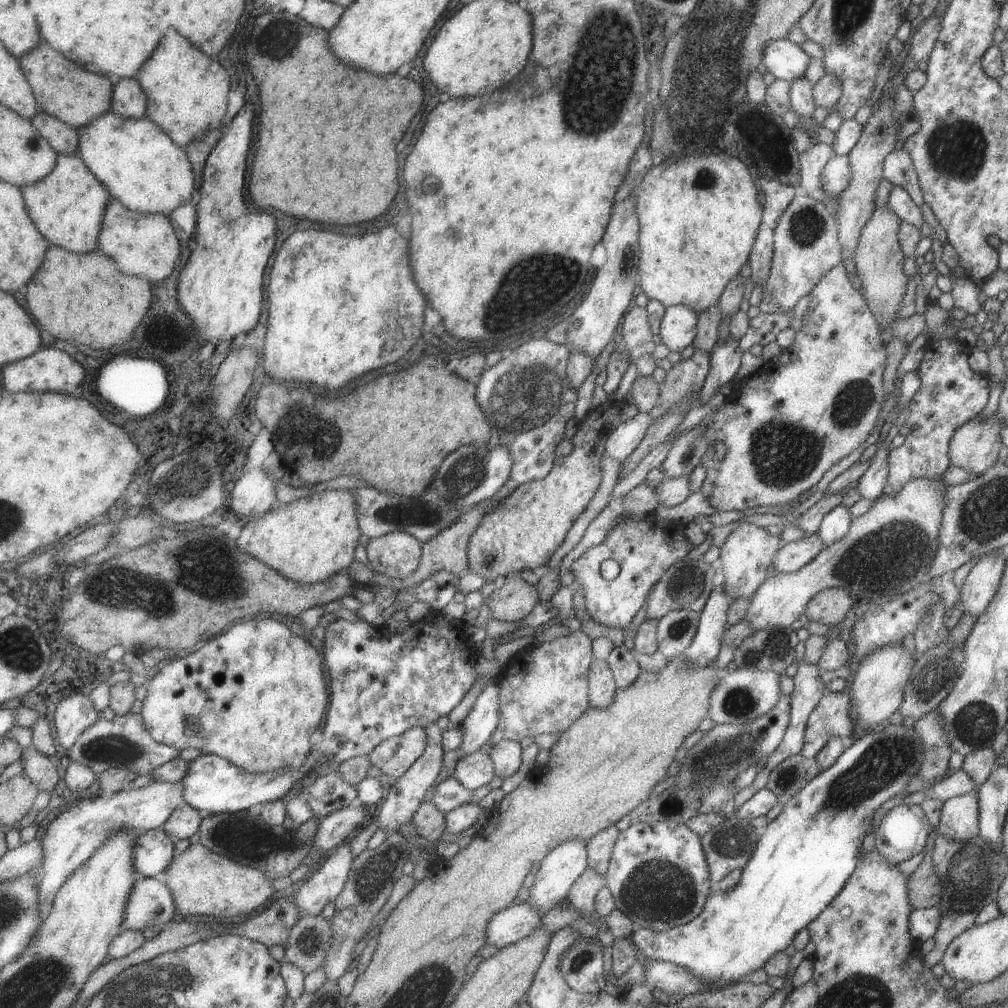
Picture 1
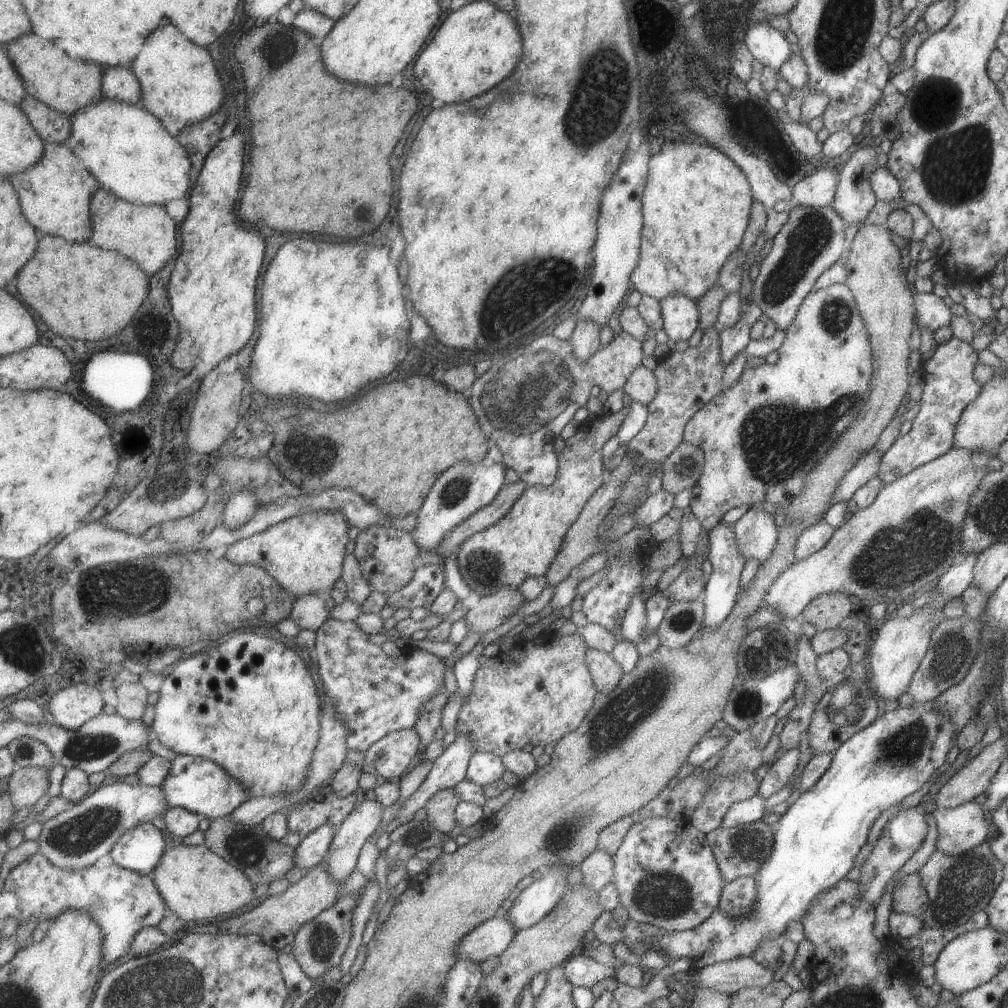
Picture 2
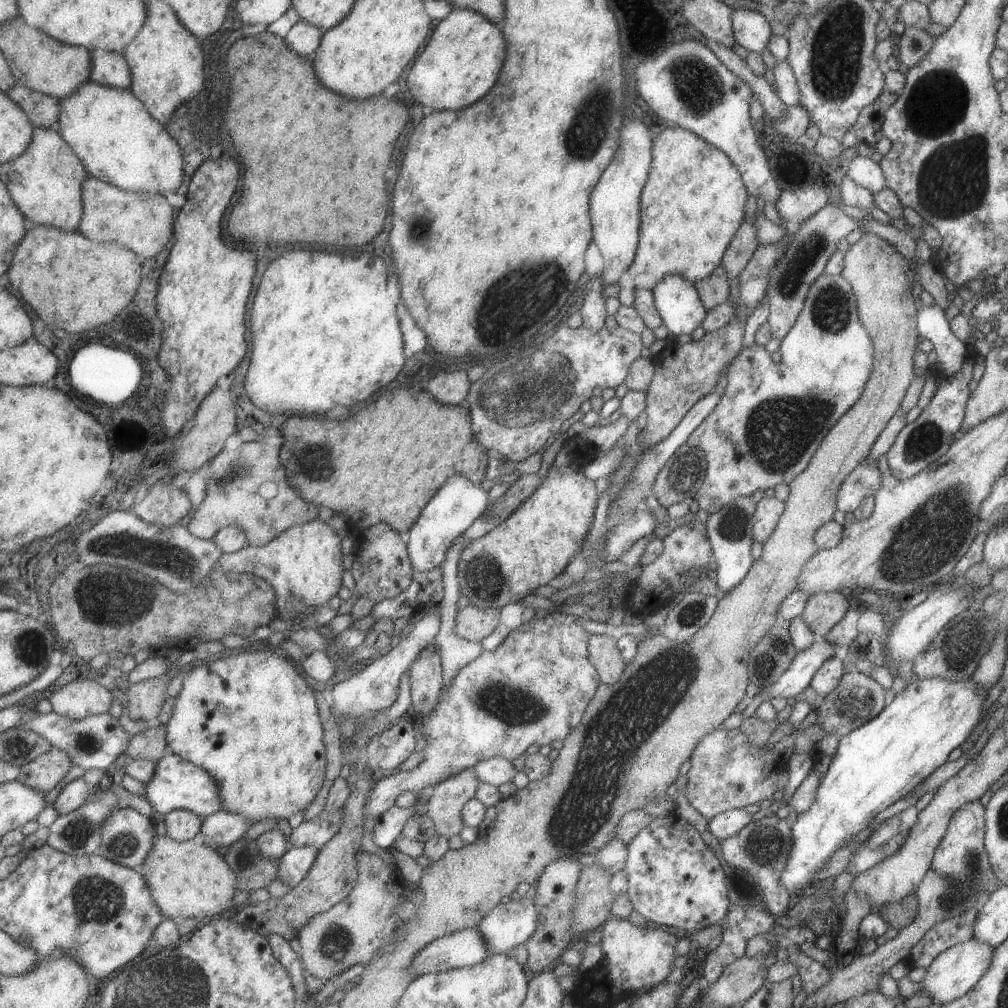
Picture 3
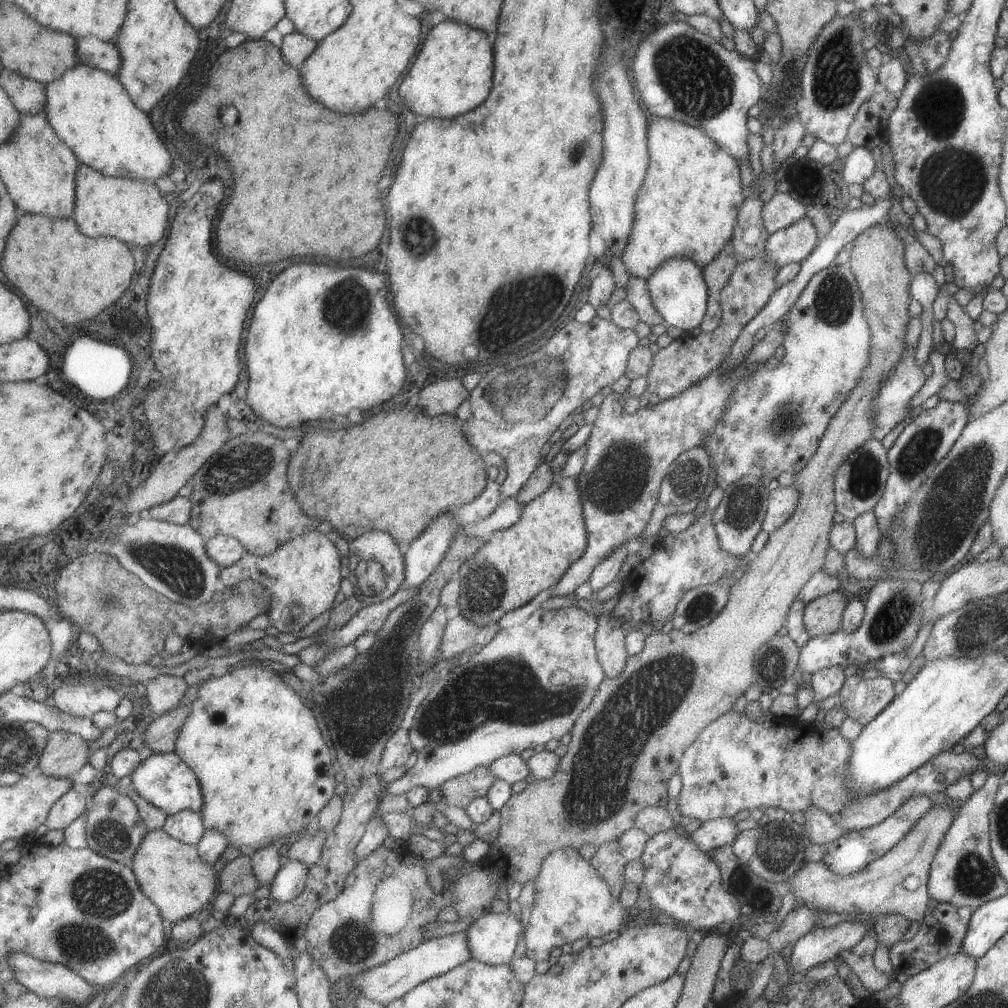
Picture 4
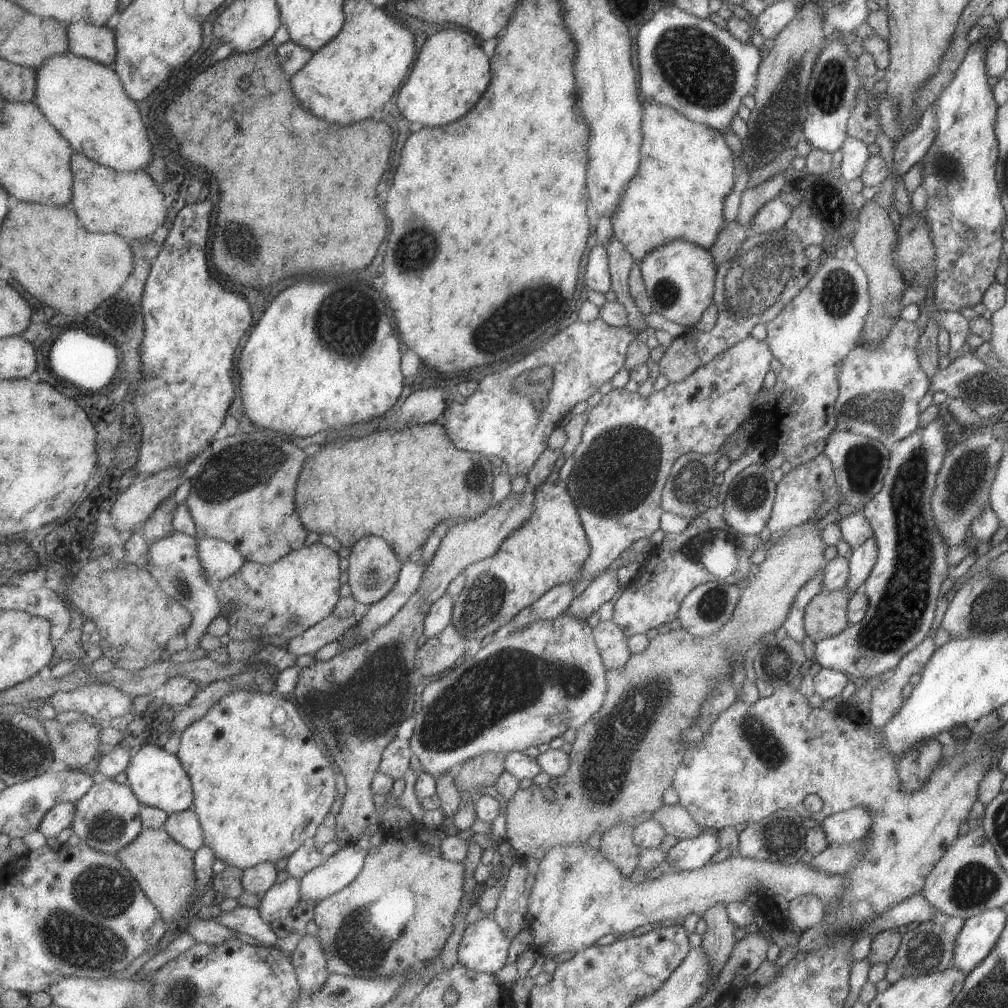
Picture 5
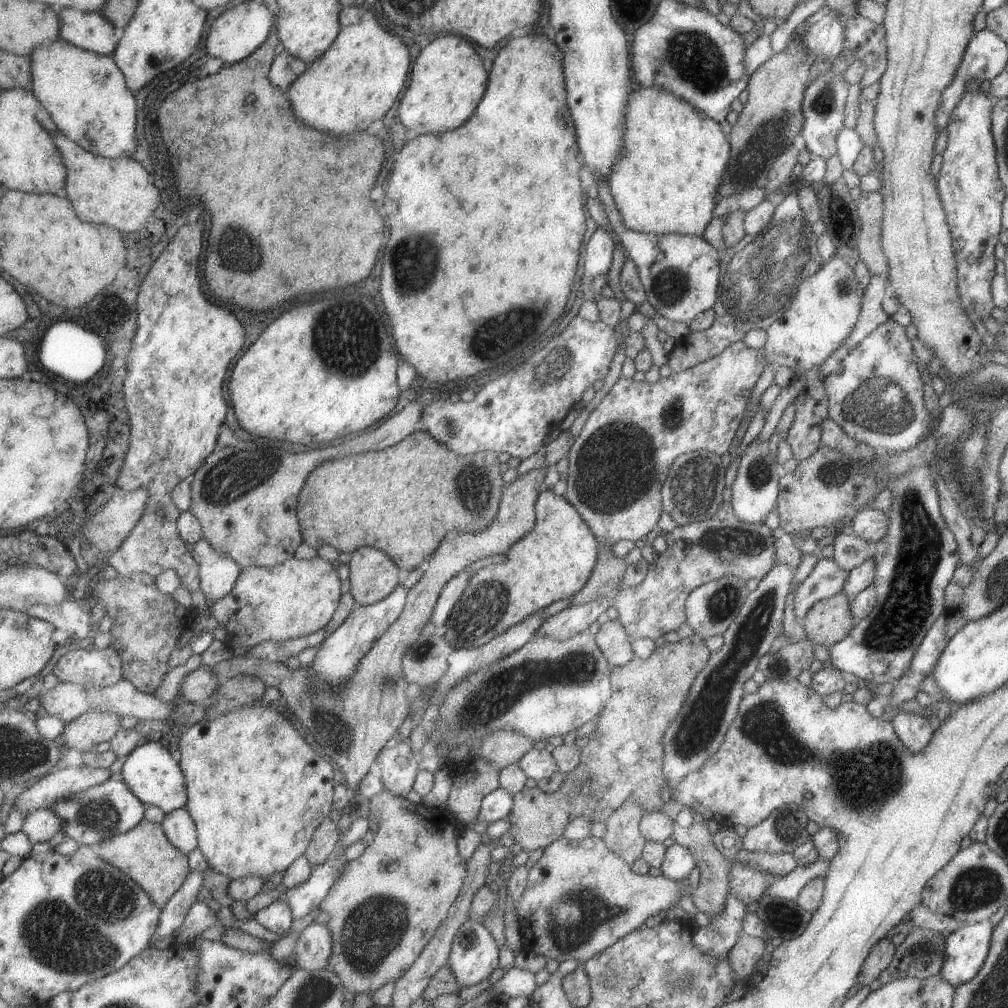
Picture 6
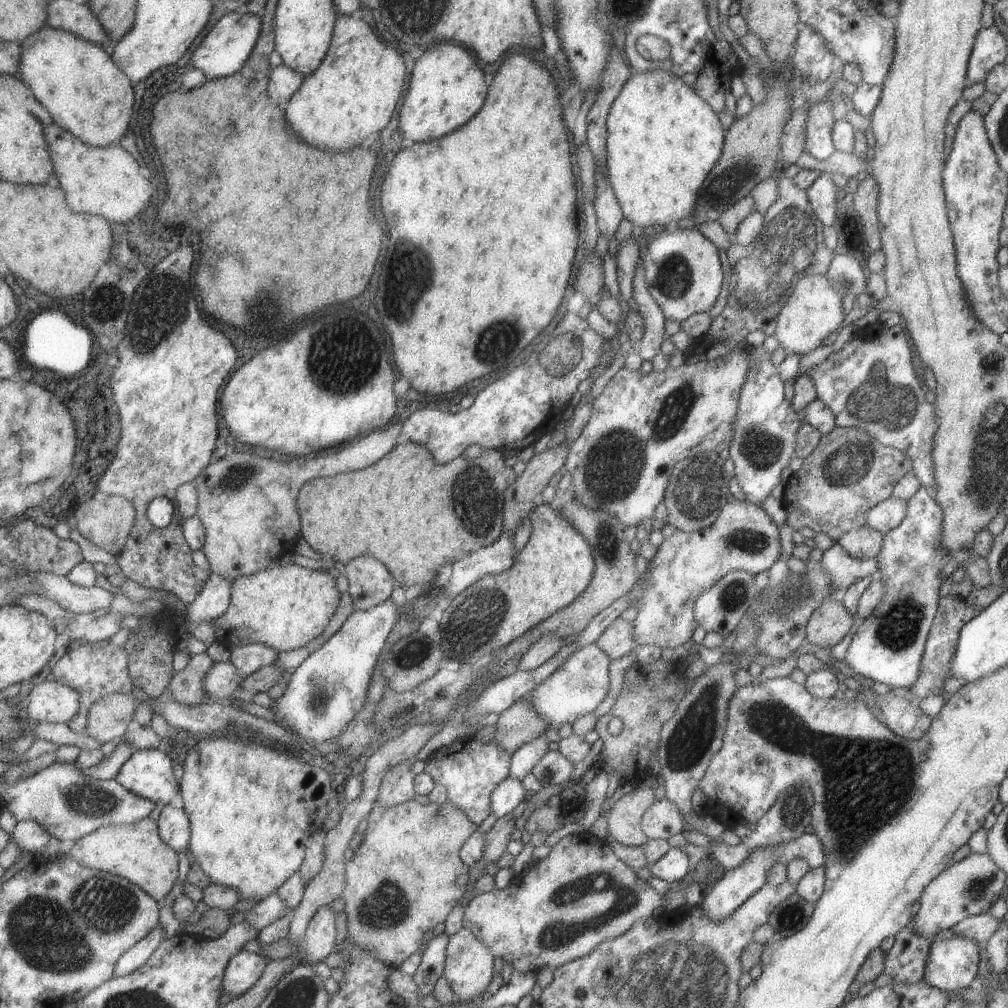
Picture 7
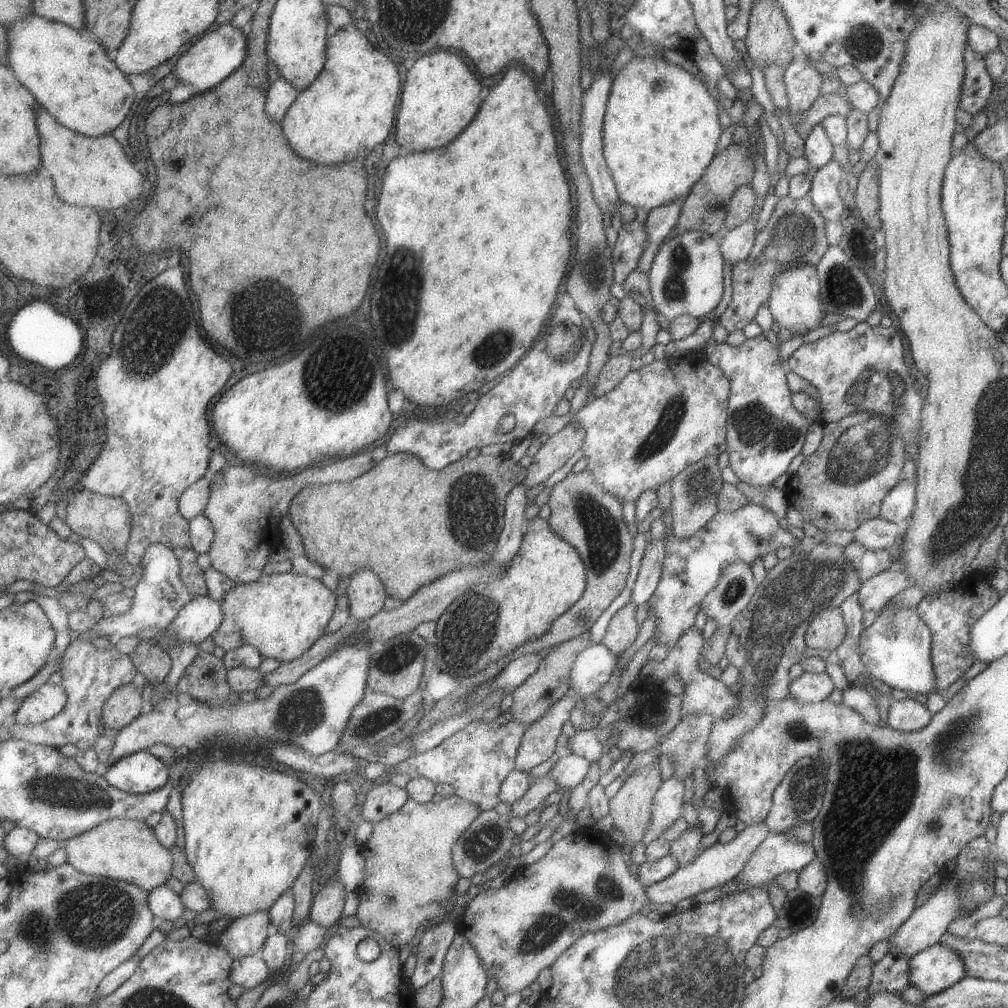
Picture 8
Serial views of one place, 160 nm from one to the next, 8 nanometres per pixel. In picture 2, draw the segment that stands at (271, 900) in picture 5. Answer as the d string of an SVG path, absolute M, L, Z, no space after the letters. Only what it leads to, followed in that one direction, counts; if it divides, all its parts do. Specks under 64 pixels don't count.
M321 825L313 832L305 835L294 848L294 866L301 868L301 870L309 870L323 862L334 832L335 827Z

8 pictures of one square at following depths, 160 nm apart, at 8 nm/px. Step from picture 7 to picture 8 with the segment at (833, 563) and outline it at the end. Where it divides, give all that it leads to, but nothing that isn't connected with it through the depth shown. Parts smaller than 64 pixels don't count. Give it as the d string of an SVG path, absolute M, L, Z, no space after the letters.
M855 540L844 547L844 555L851 561L860 582L894 566L890 550L869 550Z

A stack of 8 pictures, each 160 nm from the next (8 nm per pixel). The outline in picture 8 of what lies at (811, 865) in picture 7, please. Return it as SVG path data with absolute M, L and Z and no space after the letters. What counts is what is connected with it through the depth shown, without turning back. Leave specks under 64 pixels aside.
M769 833L756 846L755 852L735 879L744 884L743 889L763 886L779 873L800 871L813 857L814 848L811 844L797 842L783 833Z

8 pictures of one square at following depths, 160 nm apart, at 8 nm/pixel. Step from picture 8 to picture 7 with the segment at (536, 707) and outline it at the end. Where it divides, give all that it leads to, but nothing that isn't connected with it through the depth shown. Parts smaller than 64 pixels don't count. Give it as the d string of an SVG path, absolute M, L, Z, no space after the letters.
M527 694L498 714L493 741L511 754L520 744L543 734L549 727L546 718L531 706Z

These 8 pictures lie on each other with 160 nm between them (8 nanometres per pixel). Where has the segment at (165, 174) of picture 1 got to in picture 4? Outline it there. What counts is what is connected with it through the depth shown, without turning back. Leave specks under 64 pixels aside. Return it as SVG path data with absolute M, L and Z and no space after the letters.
M83 36L83 38L77 38L77 52L81 62L67 70L67 74L61 76L59 80L51 81L45 86L48 96L46 114L51 126L75 151L81 164L86 164L104 175L133 180L157 180L163 174L170 172L173 159L169 149L161 142L160 134L153 126L149 114L135 104L119 77L123 59L118 45L105 42L97 36Z

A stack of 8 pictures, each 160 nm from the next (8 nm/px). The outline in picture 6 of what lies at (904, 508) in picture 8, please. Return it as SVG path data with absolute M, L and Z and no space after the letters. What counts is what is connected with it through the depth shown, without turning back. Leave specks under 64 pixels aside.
M863 508L852 518L851 528L859 538L876 543L885 536L888 516L885 510Z

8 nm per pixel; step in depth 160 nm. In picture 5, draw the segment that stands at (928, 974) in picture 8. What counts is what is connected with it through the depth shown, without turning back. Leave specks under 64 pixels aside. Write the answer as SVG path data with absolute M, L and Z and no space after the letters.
M991 909L965 919L954 940L952 965L965 975L971 972L996 944L1006 916L1001 909Z

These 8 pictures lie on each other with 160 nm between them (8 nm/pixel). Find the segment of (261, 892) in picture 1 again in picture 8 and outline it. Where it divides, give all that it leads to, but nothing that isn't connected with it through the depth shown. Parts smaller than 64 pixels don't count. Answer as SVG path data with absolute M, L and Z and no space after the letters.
M109 819L63 844L68 862L79 872L133 883L148 893L164 885L174 870L172 850L163 846L145 819Z

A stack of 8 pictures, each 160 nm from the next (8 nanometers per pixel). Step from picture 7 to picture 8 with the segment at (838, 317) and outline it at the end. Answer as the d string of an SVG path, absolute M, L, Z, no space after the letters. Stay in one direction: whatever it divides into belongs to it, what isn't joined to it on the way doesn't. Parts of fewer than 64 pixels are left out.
M810 264L781 268L775 273L770 280L766 303L772 320L777 322L779 328L792 330L793 336L817 328L819 321L826 314L820 303L818 274L815 267Z

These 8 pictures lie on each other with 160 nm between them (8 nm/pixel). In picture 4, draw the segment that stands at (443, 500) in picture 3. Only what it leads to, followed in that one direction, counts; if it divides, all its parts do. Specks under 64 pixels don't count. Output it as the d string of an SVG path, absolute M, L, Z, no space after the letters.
M452 510L441 513L409 543L403 555L404 577L400 588L415 589L422 584L443 558L451 540L450 536L458 528L452 519Z

